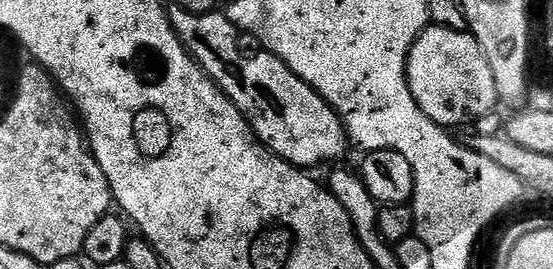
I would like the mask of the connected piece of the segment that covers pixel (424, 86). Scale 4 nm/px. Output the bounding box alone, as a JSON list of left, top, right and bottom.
[405,26,499,130]

